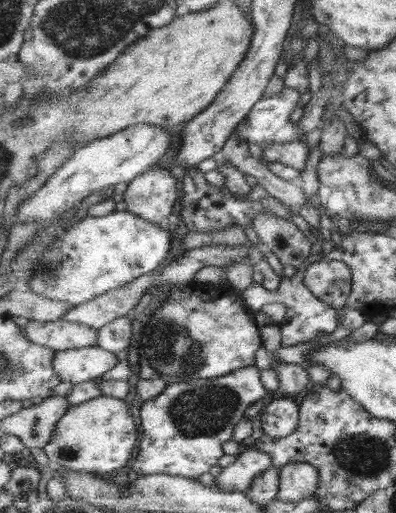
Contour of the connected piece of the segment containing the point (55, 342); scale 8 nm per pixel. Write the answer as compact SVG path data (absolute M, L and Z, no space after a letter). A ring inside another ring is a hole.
M62 319L55 322L32 320L28 322L25 334L36 344L46 345L55 351L98 346L100 338L98 329Z

